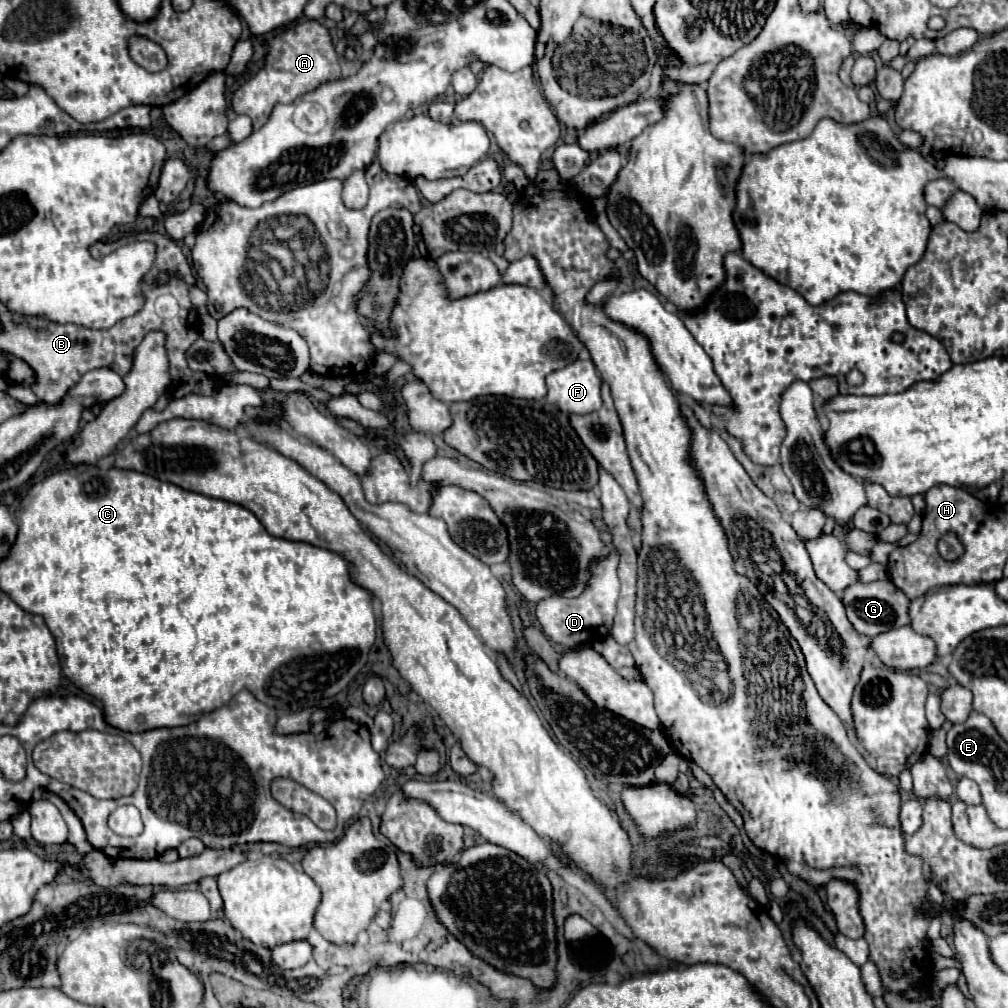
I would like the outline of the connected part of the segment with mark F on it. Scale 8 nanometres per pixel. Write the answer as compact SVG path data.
M574 360L546 376L546 398L566 414L590 414L602 406L600 384L592 360Z

